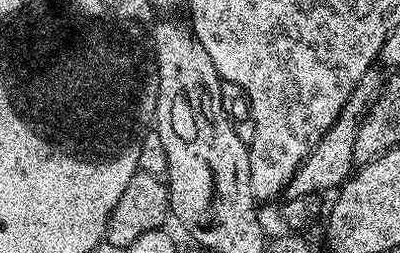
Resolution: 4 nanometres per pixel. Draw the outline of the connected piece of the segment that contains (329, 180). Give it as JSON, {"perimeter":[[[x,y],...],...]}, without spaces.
{"perimeter":[[[371,69],[358,81],[347,101],[347,105],[343,105],[343,109],[339,113],[339,117],[331,125],[331,129],[327,129],[327,133],[323,133],[323,137],[317,142],[315,149],[301,162],[300,169],[290,177],[289,184],[283,192],[285,199],[294,199],[304,195],[317,195],[322,193],[321,191],[331,190],[330,192],[332,192],[334,189],[340,188],[341,184],[349,178],[351,164],[353,163],[355,133],[359,129],[363,117],[369,112],[369,106],[381,94],[383,75],[380,75],[380,73],[382,74],[380,70]]]}

